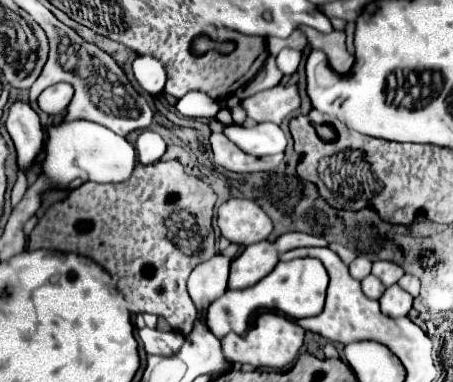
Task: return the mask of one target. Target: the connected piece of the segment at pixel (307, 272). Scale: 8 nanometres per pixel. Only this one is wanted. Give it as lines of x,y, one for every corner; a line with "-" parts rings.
293,259
287,263
277,263
277,267
257,285
241,291
225,291
225,295
213,301
207,309
207,327
213,335
217,335
217,339
223,339
231,331
243,335
248,329
249,318
259,307
279,309
293,319
313,317
323,311
327,281
327,271
317,259

